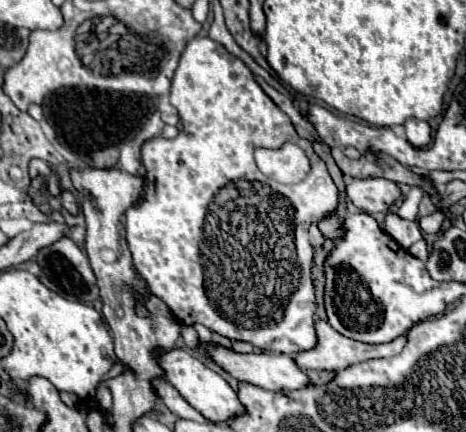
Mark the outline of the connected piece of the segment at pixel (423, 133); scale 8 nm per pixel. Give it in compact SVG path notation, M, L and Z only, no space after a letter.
M407 119L405 135L409 143L413 143L415 147L425 147L431 143L431 127L427 121L421 121L421 119Z

